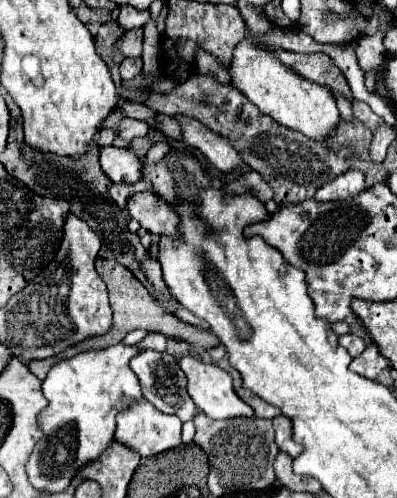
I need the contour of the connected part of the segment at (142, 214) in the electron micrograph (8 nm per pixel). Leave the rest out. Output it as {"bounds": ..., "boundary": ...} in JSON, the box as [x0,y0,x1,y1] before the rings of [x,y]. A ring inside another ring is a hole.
{"bounds":[127,190,181,238],"boundary":[[[151,190],[137,192],[129,198],[127,208],[131,218],[139,220],[139,224],[151,234],[173,238],[181,236],[177,212],[159,194],[153,194]]]}

